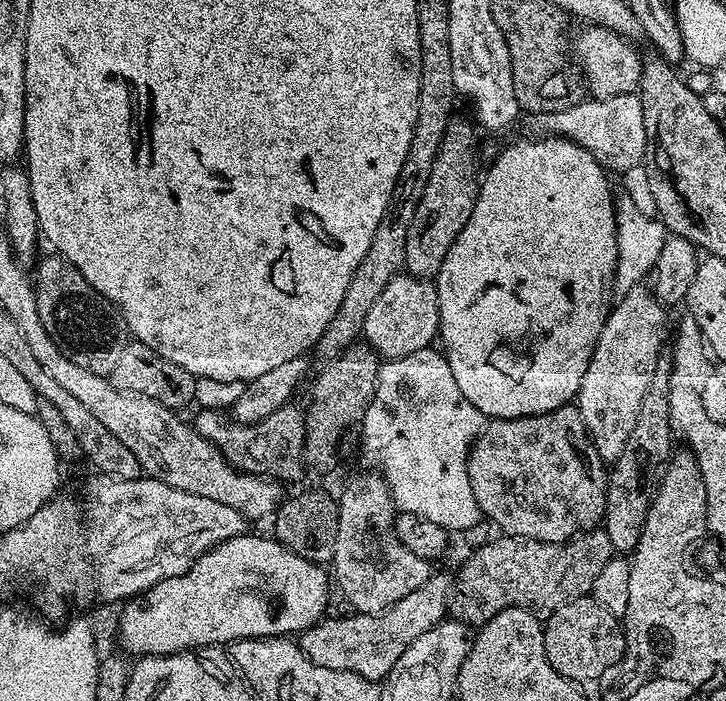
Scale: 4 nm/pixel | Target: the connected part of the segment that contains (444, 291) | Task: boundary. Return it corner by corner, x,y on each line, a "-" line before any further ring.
558,136
528,139
532,140
516,140
509,148
502,149
497,154
492,169
485,174
484,180
482,176
478,184
474,210
466,226
462,226
462,234
458,234
454,246
450,246
440,272
434,278
440,311
438,340
439,343
444,343
442,348
447,355
450,370
454,374
454,382
458,382
458,390
466,394
468,401
481,414
493,420
537,416
571,405
577,399
583,375
586,374
592,361
598,334
602,334
602,326
614,303
618,238
614,192
613,189
608,189
609,173
589,152
575,144
573,140
565,140

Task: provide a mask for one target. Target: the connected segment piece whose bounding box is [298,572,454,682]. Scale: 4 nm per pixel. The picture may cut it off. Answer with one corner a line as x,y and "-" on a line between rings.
440,572
436,576
435,573
429,575
421,588
394,602
394,606
387,612
327,617
299,635
300,649
312,662
324,669
352,672
355,676
373,682
383,681
398,662
398,658
406,654
406,646
410,646
414,638
426,634
426,630
445,619
453,583
451,575

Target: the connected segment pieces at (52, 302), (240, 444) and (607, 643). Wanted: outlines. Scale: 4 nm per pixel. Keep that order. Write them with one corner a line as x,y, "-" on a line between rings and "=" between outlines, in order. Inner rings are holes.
59,254
51,255
35,265
36,276
34,272
36,305
42,326
46,326
46,334
56,343
56,349
70,358
74,366
111,377
118,358
122,358
122,350
130,343
130,333
119,311
92,289
69,260
=
285,406
279,408
270,418
257,424
238,424
227,422
224,424
223,411
197,411
194,427
204,439
209,440
220,449
235,468
241,472
250,472
257,476
267,476
274,480
287,482
296,480
306,472
304,462
304,412
301,409
=
591,595
578,598
558,610
554,610
543,621
543,626
546,658
550,662
550,666
554,666
556,672
562,668
564,670
564,676
567,672
570,672
570,674
580,674
580,676
588,674
588,677
592,680
592,674
598,674
598,670
604,672
604,666
611,666
612,669
615,669
620,661
624,659
625,642
623,623
610,610
606,610
606,607
593,599

